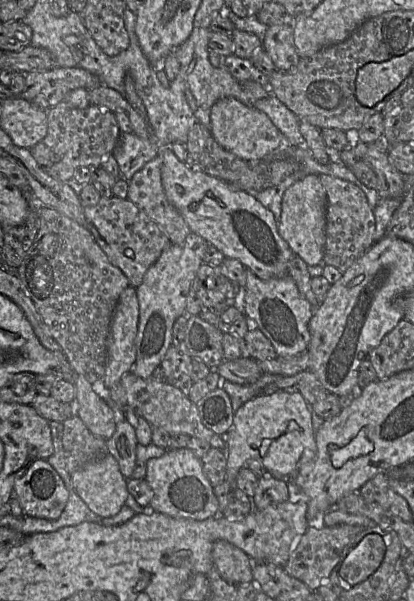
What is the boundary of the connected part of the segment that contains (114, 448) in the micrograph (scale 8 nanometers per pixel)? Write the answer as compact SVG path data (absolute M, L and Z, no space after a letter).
M126 420L117 423L113 436L106 441L107 452L118 462L126 479L130 479L136 463L137 438L135 428Z

